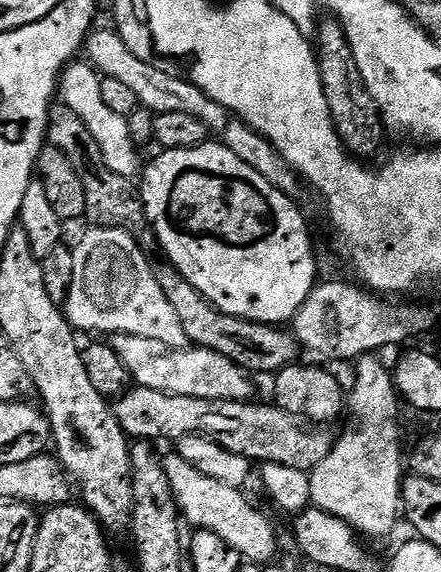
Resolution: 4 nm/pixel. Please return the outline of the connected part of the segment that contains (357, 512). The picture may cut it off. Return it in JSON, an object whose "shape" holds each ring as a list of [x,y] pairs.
{"shape":[[[376,353],[364,354],[356,359],[357,383],[353,391],[348,391],[347,406],[353,409],[353,427],[345,435],[338,437],[333,443],[331,452],[323,464],[319,464],[309,474],[309,496],[312,505],[331,516],[339,516],[358,534],[369,538],[385,538],[397,526],[397,514],[402,513],[401,483],[403,473],[403,454],[401,458],[401,434],[397,431],[397,406],[399,395],[393,382],[390,367],[380,362]]]}

